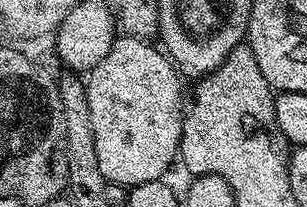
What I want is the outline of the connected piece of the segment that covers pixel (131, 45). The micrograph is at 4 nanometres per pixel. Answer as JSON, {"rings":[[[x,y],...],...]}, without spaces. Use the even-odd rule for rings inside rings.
{"rings":[[[116,37],[105,60],[86,75],[89,120],[93,120],[93,140],[97,143],[97,164],[108,182],[130,188],[146,182],[157,182],[179,158],[179,141],[185,117],[185,98],[176,67],[158,45],[142,38]]]}

